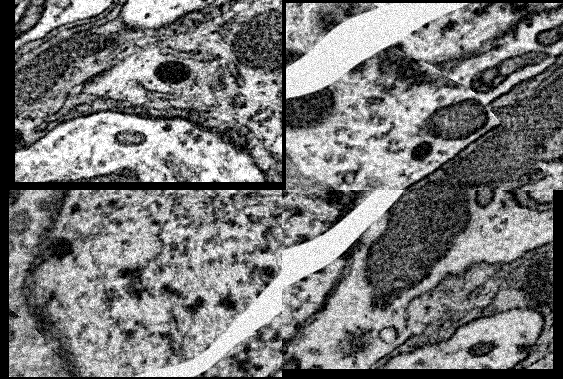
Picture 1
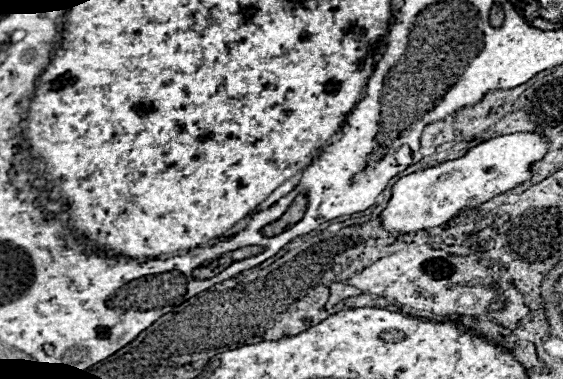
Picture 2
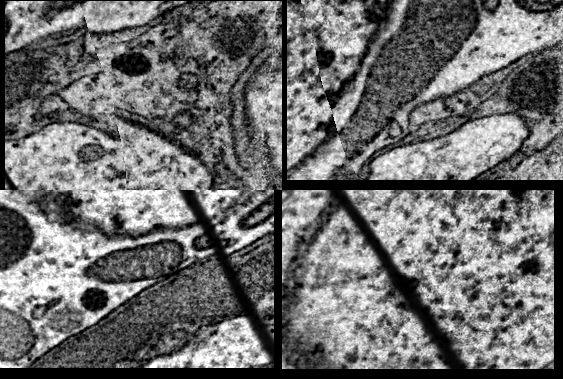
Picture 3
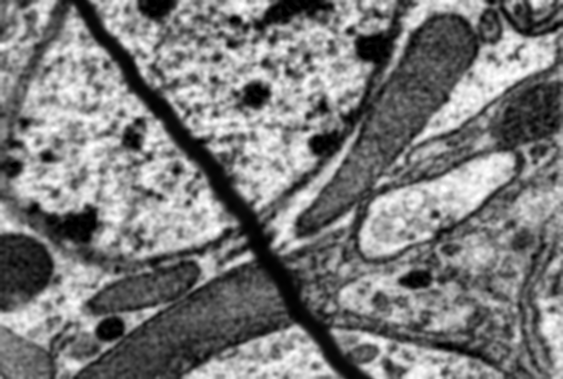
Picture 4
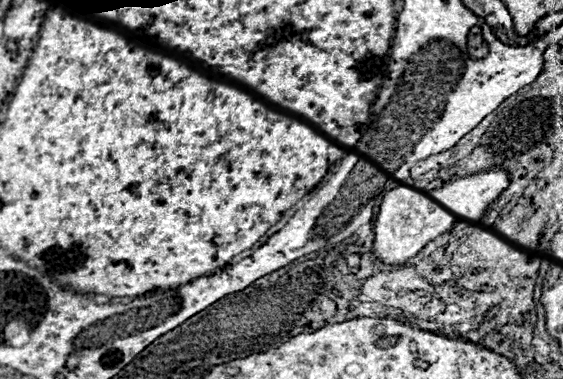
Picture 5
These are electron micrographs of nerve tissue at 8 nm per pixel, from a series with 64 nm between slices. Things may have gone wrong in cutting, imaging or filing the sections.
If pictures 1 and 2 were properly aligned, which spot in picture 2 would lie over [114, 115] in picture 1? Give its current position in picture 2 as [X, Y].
[384, 311]

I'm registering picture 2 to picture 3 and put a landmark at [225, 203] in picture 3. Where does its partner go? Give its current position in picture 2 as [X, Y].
[252, 211]

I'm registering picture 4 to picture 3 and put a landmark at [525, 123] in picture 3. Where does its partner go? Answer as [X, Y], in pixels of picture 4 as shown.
[525, 152]

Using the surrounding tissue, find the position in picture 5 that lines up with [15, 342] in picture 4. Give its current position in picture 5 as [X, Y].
[17, 375]

